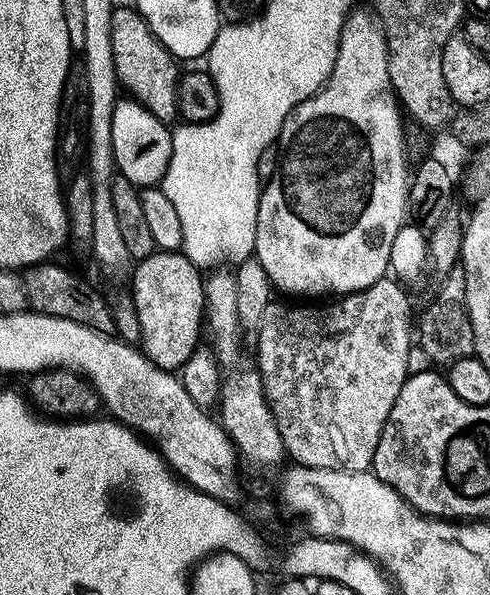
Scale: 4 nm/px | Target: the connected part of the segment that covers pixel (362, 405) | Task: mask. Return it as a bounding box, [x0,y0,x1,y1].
[255,279,414,473]

